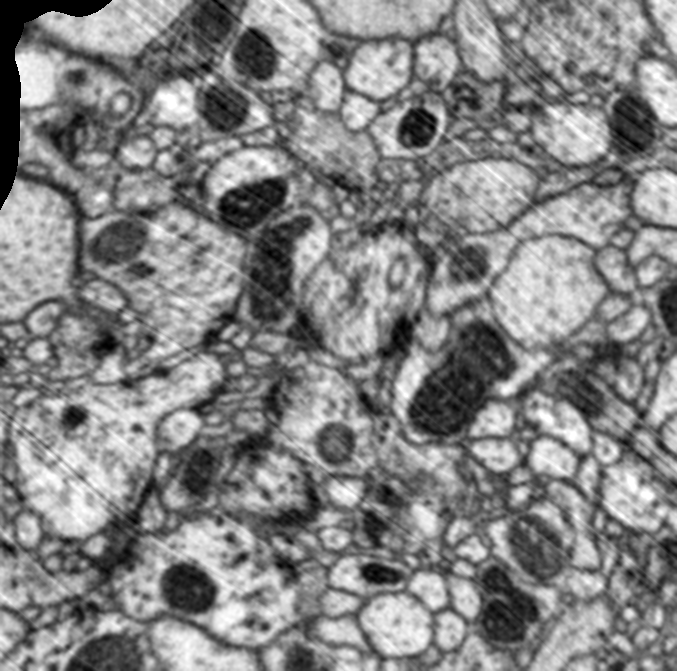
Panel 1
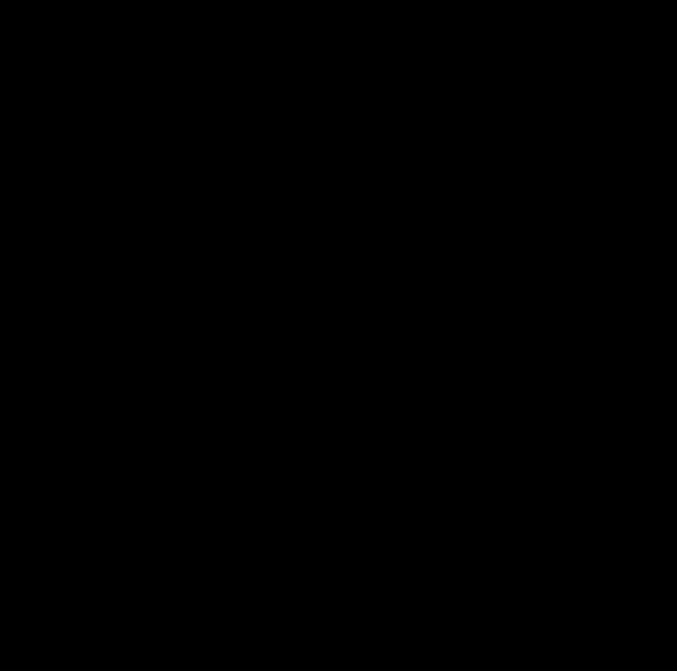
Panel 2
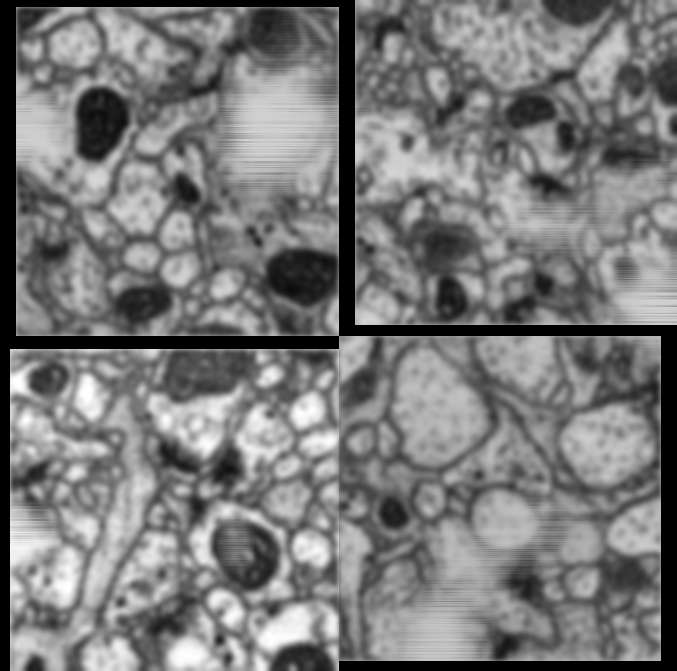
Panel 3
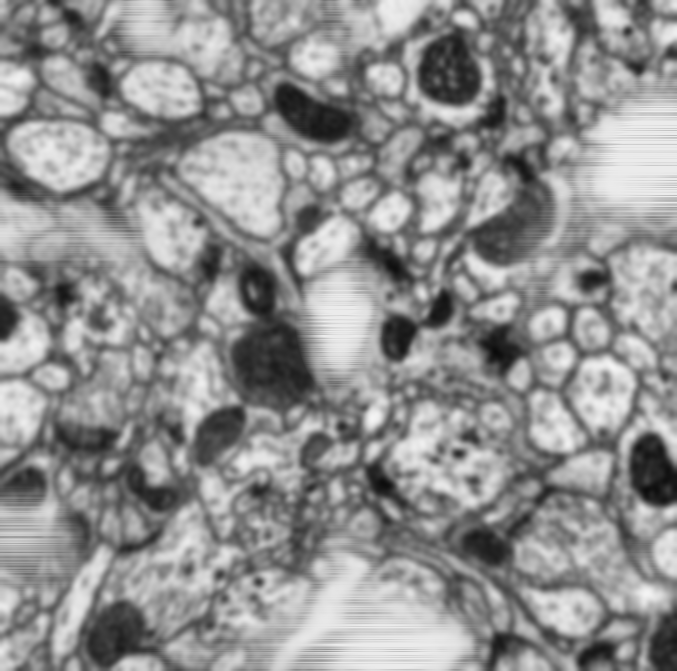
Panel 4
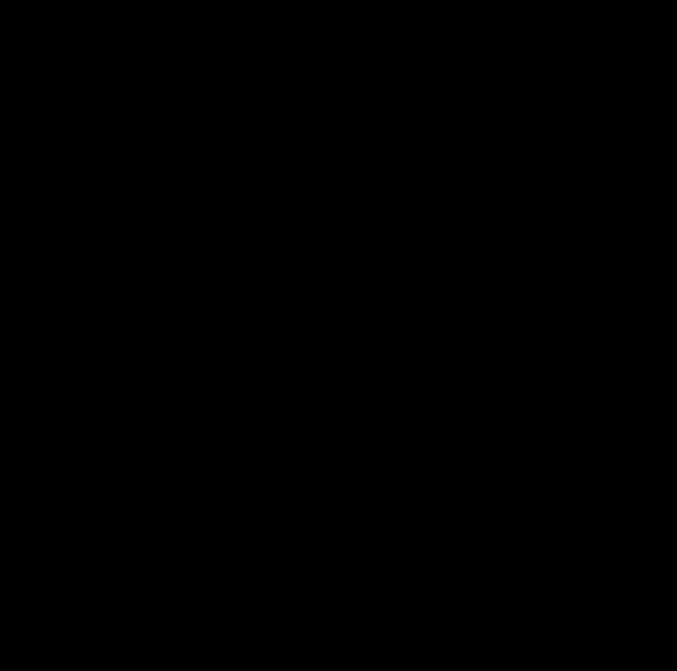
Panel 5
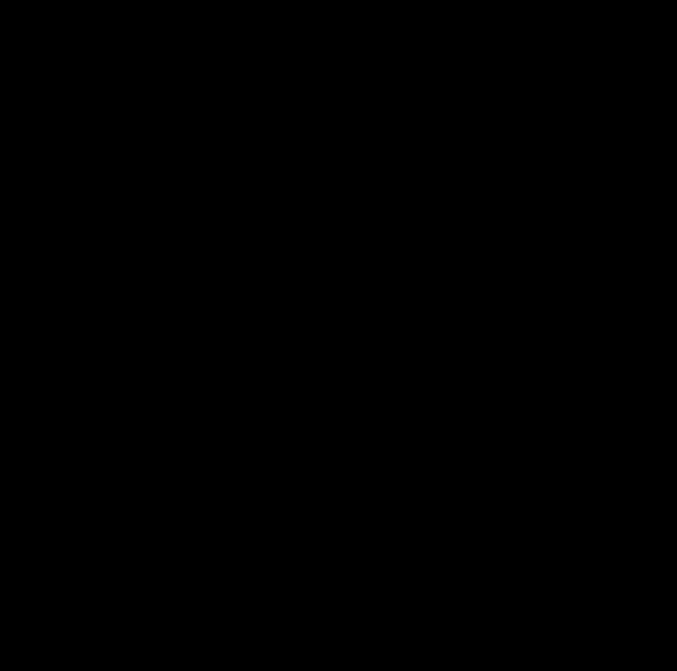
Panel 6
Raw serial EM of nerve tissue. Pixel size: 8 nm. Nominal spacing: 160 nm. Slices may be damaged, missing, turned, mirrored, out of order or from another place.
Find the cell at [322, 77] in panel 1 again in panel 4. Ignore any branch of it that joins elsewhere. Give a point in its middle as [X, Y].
[18, 411]

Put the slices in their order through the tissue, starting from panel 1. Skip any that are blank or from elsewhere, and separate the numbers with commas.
1, 3, 4

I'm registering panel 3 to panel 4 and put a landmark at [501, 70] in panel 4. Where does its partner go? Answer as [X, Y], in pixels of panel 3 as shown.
[196, 548]

